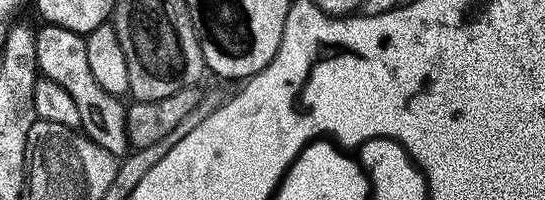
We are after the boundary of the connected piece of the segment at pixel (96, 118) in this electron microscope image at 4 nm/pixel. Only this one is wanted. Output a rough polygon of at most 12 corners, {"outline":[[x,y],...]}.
{"outline":[[44,23],[37,62],[77,102],[79,128],[127,155],[127,108],[97,86],[80,33]]}

